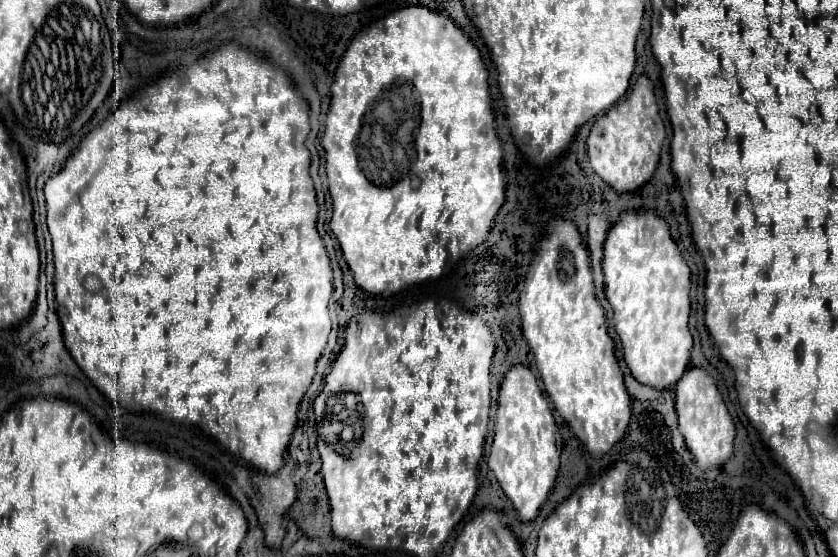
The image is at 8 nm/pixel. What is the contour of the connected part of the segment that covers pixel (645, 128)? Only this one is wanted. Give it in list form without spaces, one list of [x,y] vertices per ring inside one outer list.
[[[642,75],[636,79],[626,97],[628,109],[608,109],[596,119],[588,135],[588,159],[596,175],[618,193],[630,193],[648,183],[660,159],[660,147],[666,137],[664,123],[658,115],[652,81]]]

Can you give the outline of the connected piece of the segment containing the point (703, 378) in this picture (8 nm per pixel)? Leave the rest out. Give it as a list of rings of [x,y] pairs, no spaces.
[[[690,367],[674,387],[678,429],[684,437],[684,445],[690,449],[696,465],[704,471],[722,467],[734,453],[734,423],[722,401],[722,395],[714,379],[700,367]]]

